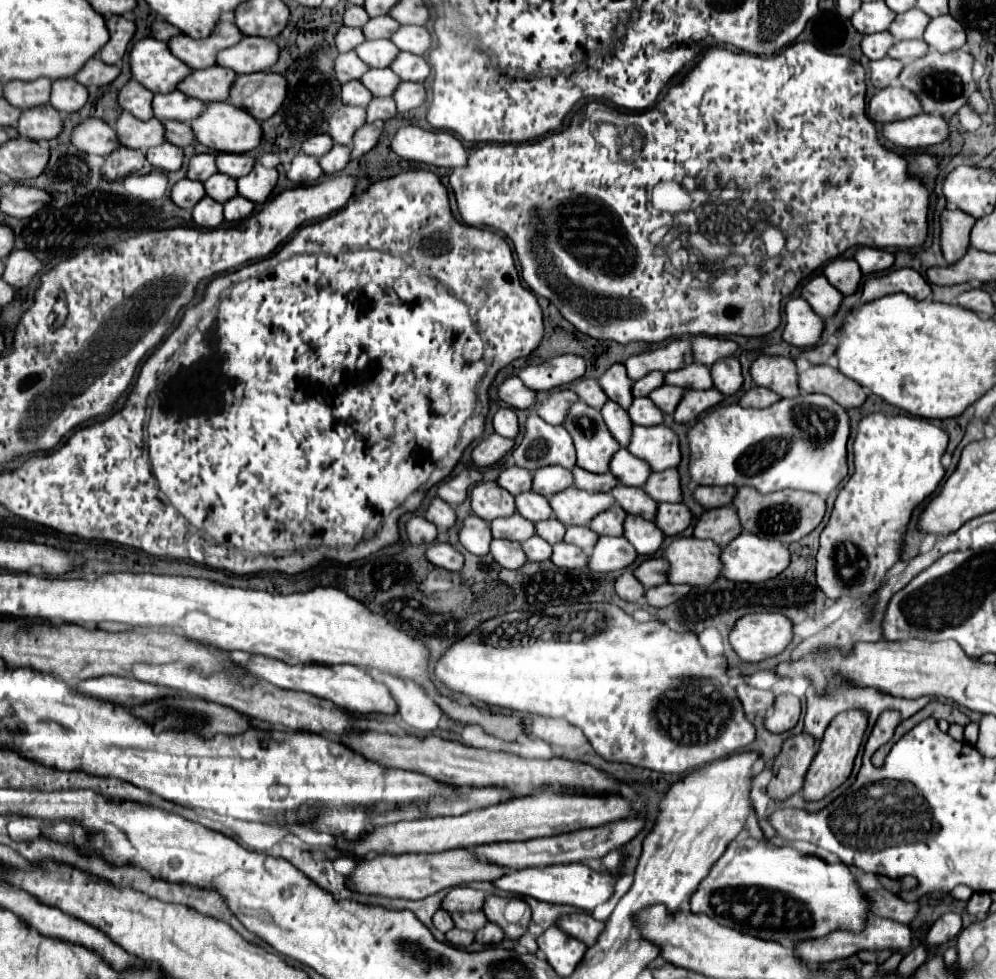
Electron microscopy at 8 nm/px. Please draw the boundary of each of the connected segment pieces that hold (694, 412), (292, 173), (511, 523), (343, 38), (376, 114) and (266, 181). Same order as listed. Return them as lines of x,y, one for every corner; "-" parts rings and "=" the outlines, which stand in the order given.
685,388
685,394
683,394
683,398
681,398
673,416
675,416
677,422
689,422
691,418
699,416
707,408
719,404
721,400
723,400
723,394
715,388
709,388
709,390
=
297,154
291,160
291,166
287,170
287,178
295,184
311,184
323,176
323,170
317,164
315,156
307,154
=
517,512
513,516
507,516
507,518
495,518
489,522
489,526
491,526
493,538
507,538
513,542
523,542
523,540
527,540
527,536
535,534
533,522
525,520
=
341,26
335,34
335,46
339,52
349,52
353,50
357,44
361,44
365,40
361,28
349,28
349,26
=
391,96
387,98
371,98
367,110
367,122
371,120
389,120
397,114
395,110
395,100
=
255,160
253,170
237,180
237,190
247,200
255,204
263,204
269,198
269,194
273,192
275,182
277,182
277,170
265,168
259,160

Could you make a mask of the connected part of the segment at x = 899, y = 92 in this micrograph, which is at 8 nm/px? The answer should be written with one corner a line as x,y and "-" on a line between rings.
903,86
883,88
869,102
869,118
879,124
911,118
919,112
923,110
917,96
913,92
907,92

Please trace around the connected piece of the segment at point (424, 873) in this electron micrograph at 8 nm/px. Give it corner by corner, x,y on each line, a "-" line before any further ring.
467,848
435,852
435,854
381,854
373,860
361,860
353,876
347,878
347,886
367,894
419,900
435,894
441,888
457,886
463,882
475,882
475,880
495,882
505,872
507,870
503,866
497,866
493,862
483,862

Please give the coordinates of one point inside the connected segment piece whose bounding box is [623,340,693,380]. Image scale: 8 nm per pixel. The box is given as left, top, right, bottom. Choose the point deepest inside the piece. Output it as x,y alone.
676,354

